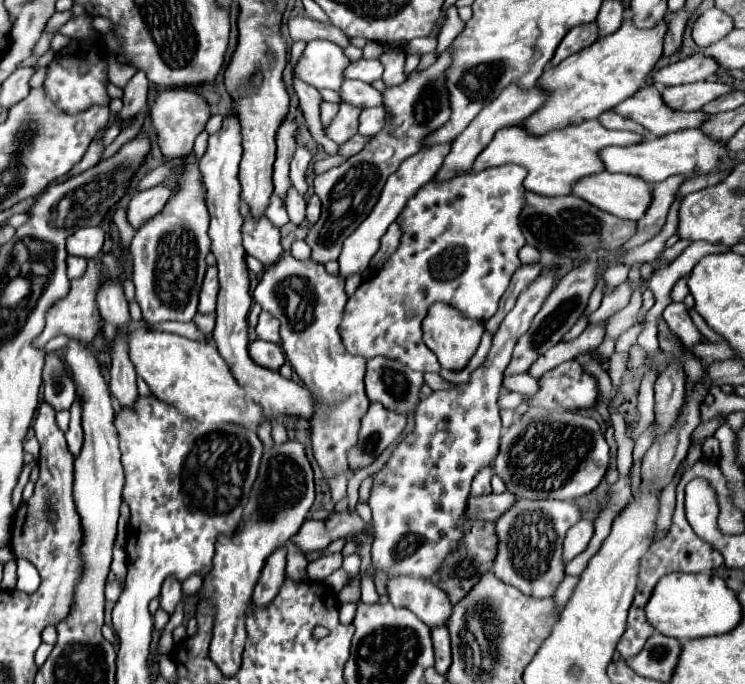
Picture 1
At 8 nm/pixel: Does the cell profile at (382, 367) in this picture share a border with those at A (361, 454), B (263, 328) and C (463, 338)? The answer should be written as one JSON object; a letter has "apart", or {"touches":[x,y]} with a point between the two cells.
{"A":{"touches":[389,408]},"B":"apart","C":"apart"}

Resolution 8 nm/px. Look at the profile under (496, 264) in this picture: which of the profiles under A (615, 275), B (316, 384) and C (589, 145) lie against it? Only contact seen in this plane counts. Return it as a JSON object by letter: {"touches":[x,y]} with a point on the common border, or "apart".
{"A":"apart","B":{"touches":[341,337]},"C":{"touches":[501,165]}}

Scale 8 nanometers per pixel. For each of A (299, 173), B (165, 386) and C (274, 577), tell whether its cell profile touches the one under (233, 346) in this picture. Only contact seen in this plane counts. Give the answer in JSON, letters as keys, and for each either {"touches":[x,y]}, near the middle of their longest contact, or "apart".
{"A":"apart","B":{"touches":[239,384]},"C":"apart"}

